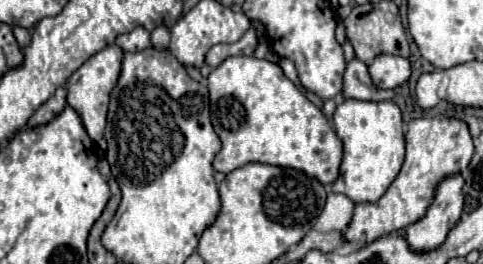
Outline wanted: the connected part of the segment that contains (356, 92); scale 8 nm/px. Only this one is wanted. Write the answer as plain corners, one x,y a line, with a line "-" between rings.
353,57
347,63
347,71
343,77
343,95
347,99
361,99
361,101
385,101
393,99
393,91
389,89
387,93
383,89
377,89
367,73
367,65

